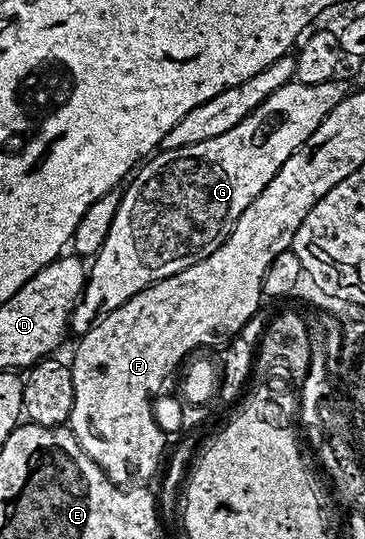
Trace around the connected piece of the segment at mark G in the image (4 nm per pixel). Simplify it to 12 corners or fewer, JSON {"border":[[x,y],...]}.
{"border":[[291,81],[124,187],[68,329],[218,250],[346,98]]}

